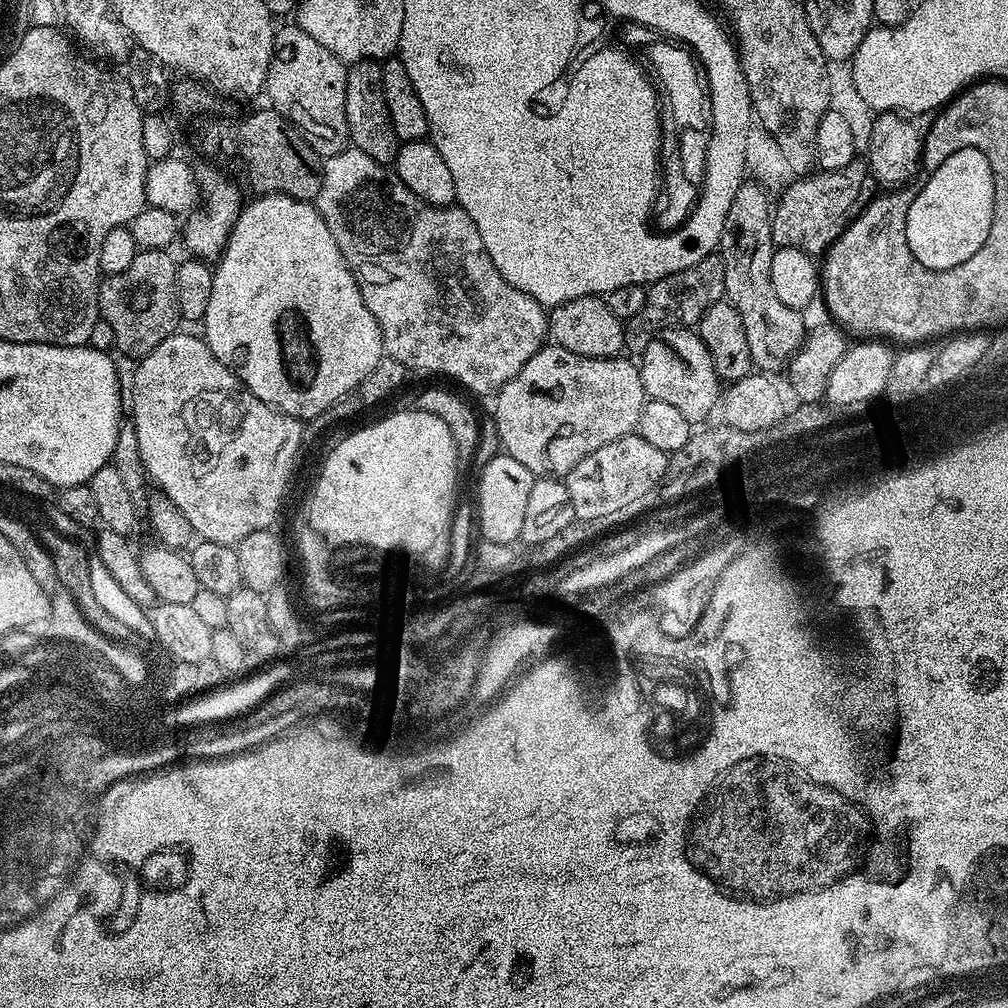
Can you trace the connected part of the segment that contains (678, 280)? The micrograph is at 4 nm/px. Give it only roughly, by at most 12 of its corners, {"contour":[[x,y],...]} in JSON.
{"contour":[[713,254],[647,285],[638,324],[648,334],[699,325],[725,299]]}

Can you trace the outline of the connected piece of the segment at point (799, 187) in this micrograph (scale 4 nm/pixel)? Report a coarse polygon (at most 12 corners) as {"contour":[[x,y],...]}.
{"contour":[[868,168],[795,179],[771,215],[773,245],[825,253]]}

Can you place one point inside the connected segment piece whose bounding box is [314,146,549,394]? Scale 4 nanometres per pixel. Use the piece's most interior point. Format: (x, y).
(441, 306)

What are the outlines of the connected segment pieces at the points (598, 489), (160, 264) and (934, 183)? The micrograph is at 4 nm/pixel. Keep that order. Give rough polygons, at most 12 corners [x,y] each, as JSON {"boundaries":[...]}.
{"boundaries":[[[638,434],[598,446],[566,483],[574,514],[652,492],[669,453]],[[158,248],[100,281],[115,351],[177,331],[177,261]],[[982,150],[927,173],[908,216],[924,264],[980,248],[994,178]]]}

